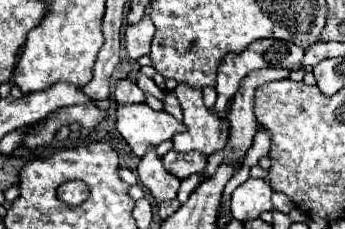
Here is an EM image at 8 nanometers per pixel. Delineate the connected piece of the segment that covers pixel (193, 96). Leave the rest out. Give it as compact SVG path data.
M178 84L174 88L176 98L184 110L184 126L186 130L176 134L174 150L190 152L200 150L204 154L212 154L226 144L228 124L220 116L212 116L202 102L202 90L196 90L188 84Z

